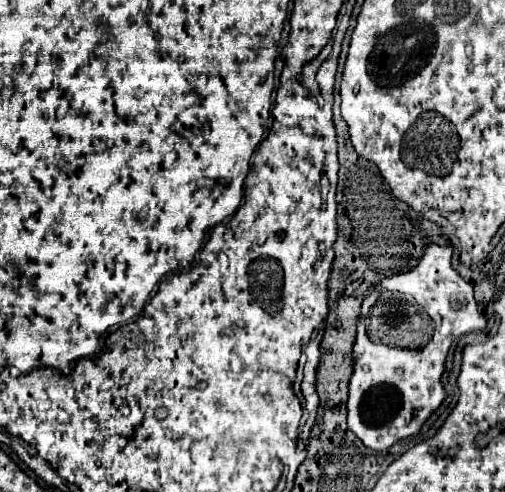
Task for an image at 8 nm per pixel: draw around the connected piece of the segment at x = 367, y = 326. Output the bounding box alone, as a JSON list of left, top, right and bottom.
[346,243,486,449]

